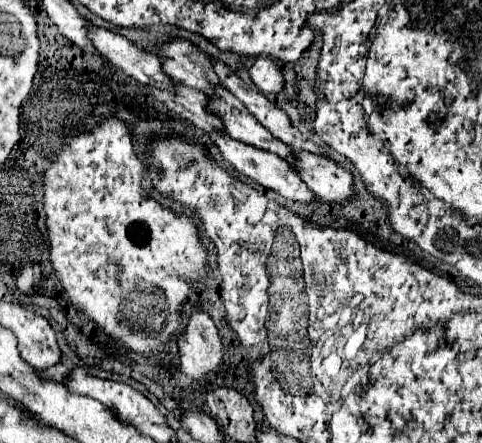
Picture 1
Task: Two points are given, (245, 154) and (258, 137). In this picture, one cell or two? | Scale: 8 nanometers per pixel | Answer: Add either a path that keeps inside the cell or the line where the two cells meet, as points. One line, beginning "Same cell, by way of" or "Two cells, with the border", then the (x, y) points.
Two cells, with the border (226, 134), (231, 139), (235, 139), (235, 141), (258, 147), (263, 149), (263, 151), (270, 151), (294, 167)

